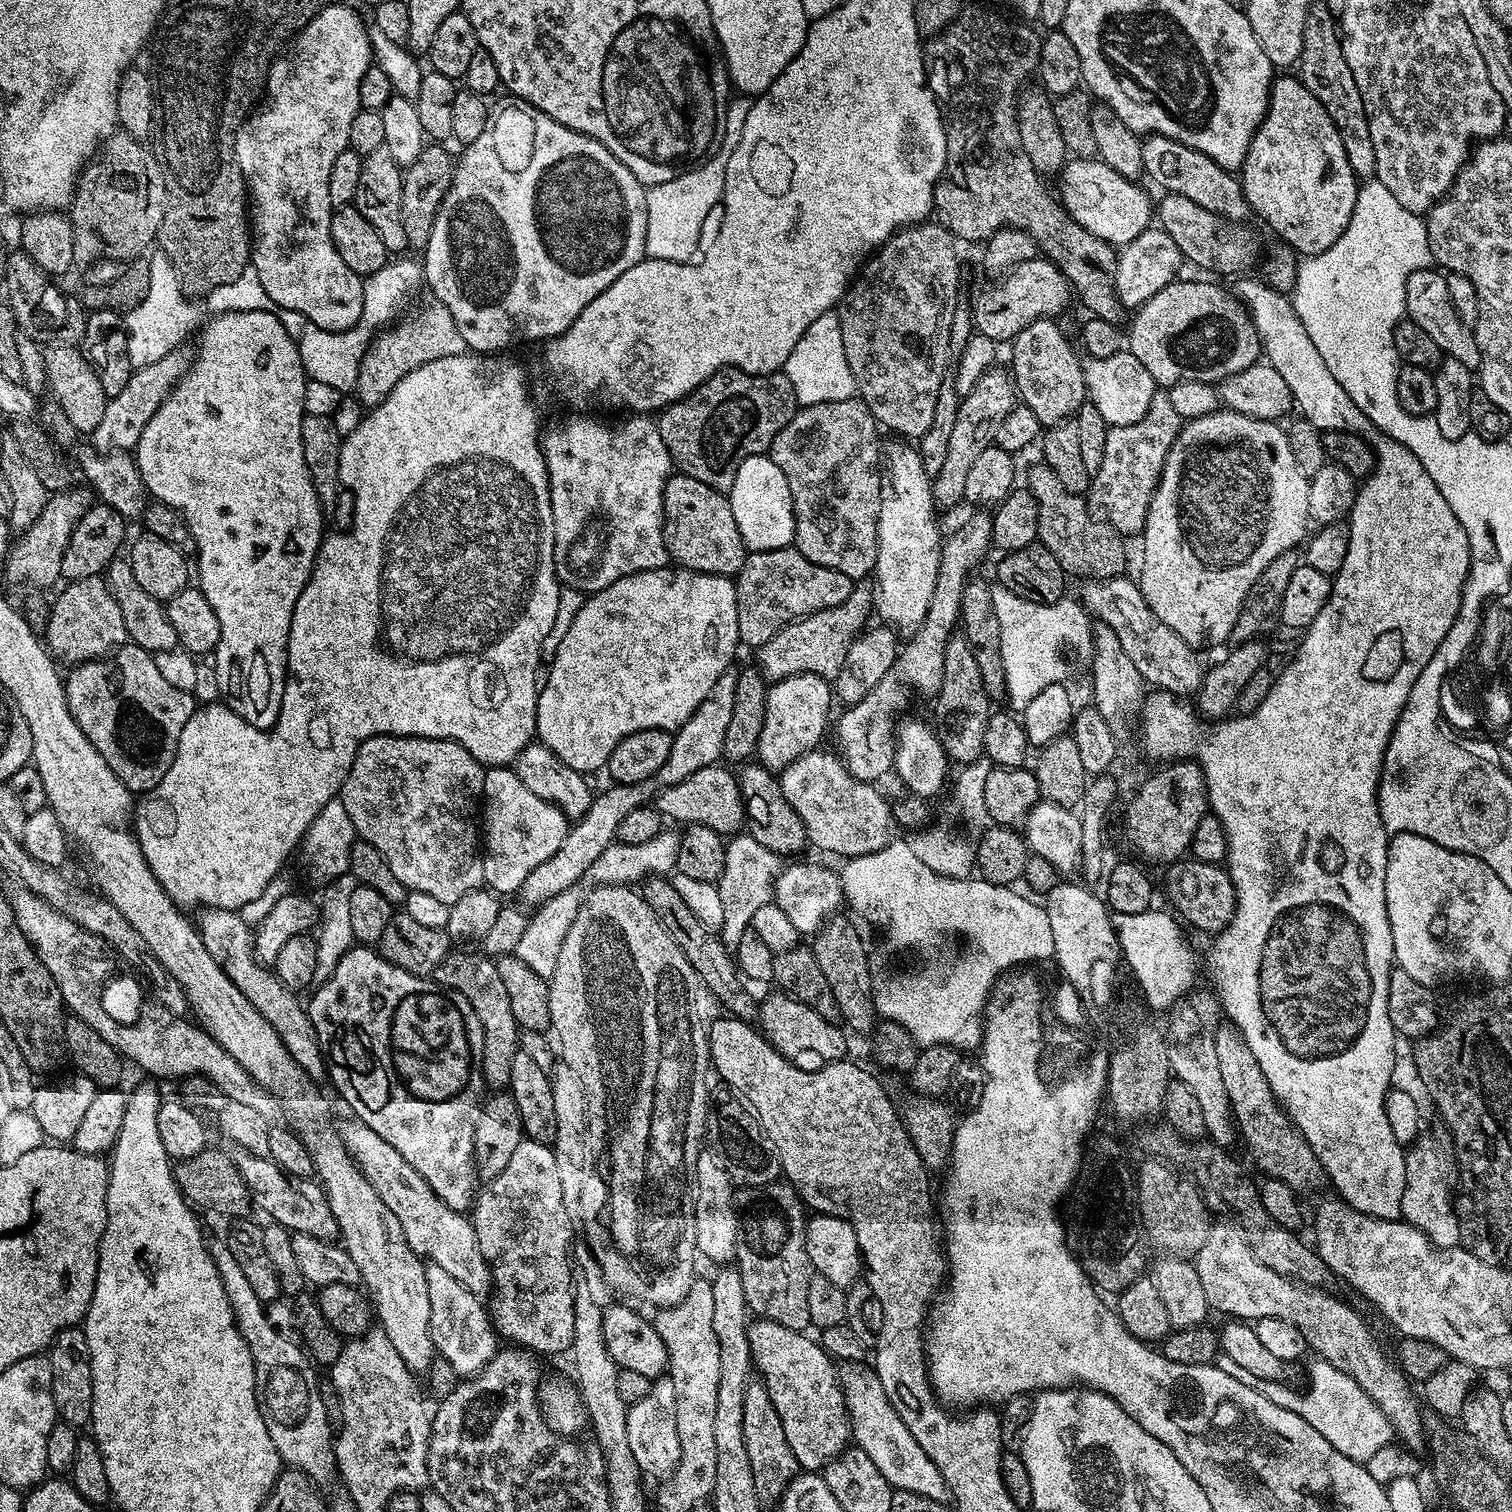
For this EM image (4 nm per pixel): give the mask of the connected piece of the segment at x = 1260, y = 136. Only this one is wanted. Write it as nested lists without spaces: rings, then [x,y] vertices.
[[[1292,74],[1277,75],[1272,81],[1268,112],[1252,136],[1238,179],[1249,209],[1257,212],[1287,247],[1307,258],[1330,250],[1346,230],[1354,214],[1358,181],[1330,114],[1307,86],[1288,75]]]

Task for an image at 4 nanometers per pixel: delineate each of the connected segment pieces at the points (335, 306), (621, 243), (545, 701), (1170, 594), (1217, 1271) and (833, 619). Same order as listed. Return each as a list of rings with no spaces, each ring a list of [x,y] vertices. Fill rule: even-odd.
[[[325,3],[324,7],[320,9],[320,13],[298,33],[291,47],[272,61],[272,68],[268,71],[266,95],[259,107],[244,121],[236,135],[236,161],[244,175],[244,186],[250,201],[250,239],[252,242],[250,264],[251,267],[258,270],[258,282],[262,282],[262,290],[272,299],[272,303],[277,309],[298,310],[298,314],[305,316],[309,324],[317,324],[318,327],[331,332],[341,332],[355,326],[360,320],[362,306],[364,305],[362,277],[354,274],[354,270],[350,270],[350,266],[346,266],[346,262],[342,262],[342,254],[338,254],[328,229],[328,221],[332,219],[334,211],[330,202],[330,186],[328,183],[330,182],[330,166],[334,166],[334,158],[338,158],[338,154],[342,154],[344,149],[348,147],[350,122],[354,122],[354,114],[361,109],[360,87],[362,86],[362,78],[368,68],[373,67],[373,64],[372,37],[369,25],[367,28],[360,21],[360,16],[354,9],[347,8],[344,4]]]
[[[509,99],[509,104],[504,104],[500,109],[495,109],[494,115],[491,117],[489,126],[486,130],[482,130],[482,134],[478,138],[474,138],[474,142],[467,145],[463,149],[464,152],[455,161],[456,172],[452,176],[452,185],[450,190],[446,190],[446,198],[442,202],[442,206],[438,210],[438,214],[434,218],[434,230],[430,234],[430,242],[422,249],[422,276],[429,284],[431,295],[440,299],[442,306],[446,306],[446,310],[450,310],[450,314],[454,314],[454,322],[458,322],[458,331],[462,334],[462,338],[468,344],[469,349],[477,354],[500,354],[511,344],[520,344],[523,340],[540,340],[539,342],[547,342],[554,336],[560,336],[567,328],[578,318],[578,314],[582,314],[582,310],[586,310],[586,306],[590,306],[590,302],[594,302],[594,298],[598,298],[598,294],[602,294],[602,290],[606,290],[612,285],[616,279],[622,274],[626,274],[626,270],[630,270],[630,266],[634,266],[639,260],[645,259],[646,253],[646,188],[638,182],[638,178],[634,178],[634,174],[623,164],[618,162],[618,158],[614,158],[614,154],[610,154],[610,150],[606,150],[606,146],[602,146],[602,142],[598,142],[594,138],[590,138],[581,132],[570,130],[566,126],[562,126],[558,122],[554,122],[554,118],[550,118],[542,110],[538,110],[533,104],[527,104],[525,100]]]
[[[665,566],[635,572],[626,578],[618,578],[618,582],[610,582],[602,590],[591,593],[585,599],[582,610],[578,610],[574,622],[570,622],[570,630],[562,638],[558,645],[558,654],[550,662],[552,668],[548,672],[548,681],[543,681],[536,698],[536,736],[539,743],[546,745],[566,766],[570,766],[575,772],[589,774],[605,767],[618,742],[638,730],[650,730],[651,728],[663,728],[675,730],[681,728],[694,714],[694,710],[710,694],[714,682],[722,678],[722,674],[730,667],[733,667],[732,659],[736,656],[736,648],[740,644],[738,634],[738,602],[736,601],[736,585],[727,576],[710,576],[706,572],[689,572],[679,566]]]
[[[1227,410],[1195,417],[1181,427],[1176,441],[1170,446],[1164,467],[1160,470],[1152,500],[1148,504],[1148,517],[1142,533],[1144,561],[1140,564],[1138,587],[1156,617],[1166,622],[1166,626],[1170,626],[1170,630],[1174,630],[1174,634],[1178,634],[1178,638],[1182,638],[1182,642],[1186,642],[1193,650],[1201,650],[1200,648],[1208,648],[1211,644],[1225,643],[1228,640],[1230,630],[1234,630],[1234,622],[1242,610],[1242,602],[1246,594],[1250,594],[1250,586],[1254,586],[1254,578],[1258,578],[1258,574],[1262,574],[1262,570],[1266,570],[1266,566],[1270,566],[1270,562],[1274,562],[1278,554],[1293,551],[1297,547],[1295,544],[1299,545],[1309,531],[1307,494],[1310,480],[1302,474],[1302,470],[1298,470],[1298,462],[1294,462],[1294,454],[1290,451],[1287,431],[1283,427],[1279,428],[1280,426],[1270,420],[1250,418],[1246,414]]]
[[[1231,1222],[1216,1223],[1213,1223],[1211,1227],[1209,1227],[1206,1242],[1202,1242],[1202,1248],[1196,1252],[1194,1257],[1194,1263],[1198,1272],[1198,1279],[1202,1282],[1202,1291],[1206,1294],[1209,1305],[1211,1305],[1215,1311],[1217,1308],[1218,1311],[1225,1312],[1225,1317],[1235,1318],[1237,1321],[1255,1322],[1261,1320],[1262,1318],[1286,1318],[1286,1322],[1290,1322],[1290,1326],[1298,1326],[1298,1330],[1302,1334],[1302,1338],[1306,1338],[1309,1349],[1311,1349],[1313,1353],[1316,1351],[1315,1355],[1319,1357],[1319,1359],[1328,1360],[1330,1362],[1330,1366],[1338,1366],[1338,1370],[1342,1370],[1346,1374],[1350,1374],[1350,1378],[1354,1378],[1354,1382],[1358,1382],[1358,1386],[1362,1386],[1362,1390],[1364,1390],[1368,1397],[1370,1397],[1370,1399],[1373,1400],[1378,1407],[1380,1407],[1382,1414],[1386,1414],[1386,1418],[1390,1422],[1393,1433],[1395,1433],[1399,1439],[1401,1436],[1401,1438],[1405,1440],[1403,1443],[1407,1445],[1409,1449],[1416,1450],[1416,1447],[1418,1447],[1424,1440],[1424,1416],[1420,1413],[1421,1405],[1418,1403],[1418,1400],[1418,1405],[1416,1405],[1416,1400],[1412,1397],[1411,1390],[1408,1389],[1408,1387],[1410,1387],[1408,1378],[1403,1372],[1400,1371],[1399,1368],[1396,1367],[1395,1363],[1393,1363],[1389,1357],[1387,1360],[1387,1358],[1380,1353],[1380,1348],[1376,1345],[1376,1340],[1372,1337],[1371,1330],[1364,1325],[1363,1318],[1360,1317],[1350,1305],[1343,1304],[1340,1300],[1335,1300],[1335,1298],[1330,1294],[1331,1291],[1323,1290],[1321,1288],[1310,1288],[1307,1284],[1297,1284],[1295,1280],[1291,1280],[1282,1274],[1278,1274],[1274,1270],[1270,1270],[1270,1266],[1262,1266],[1262,1262],[1258,1262],[1258,1258],[1254,1258],[1254,1254],[1250,1250],[1250,1246],[1246,1242],[1246,1238],[1242,1235],[1242,1233],[1240,1233],[1239,1228],[1237,1228],[1235,1224]]]
[[[864,586],[853,587],[846,602],[793,620],[780,628],[770,642],[755,649],[754,664],[764,675],[765,681],[775,682],[802,674],[814,674],[826,681],[834,681],[844,669],[847,651],[853,640],[865,631],[868,615],[871,617],[874,612],[873,589],[860,587]]]

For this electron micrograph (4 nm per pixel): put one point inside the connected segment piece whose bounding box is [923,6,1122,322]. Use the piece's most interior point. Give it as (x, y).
(980, 61)

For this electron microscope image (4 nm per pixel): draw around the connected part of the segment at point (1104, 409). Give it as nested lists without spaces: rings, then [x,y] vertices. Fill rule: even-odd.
[[[1122,350],[1106,359],[1087,357],[1081,365],[1087,399],[1097,407],[1109,427],[1133,425],[1145,417],[1156,391],[1156,383],[1146,366],[1131,352]]]

